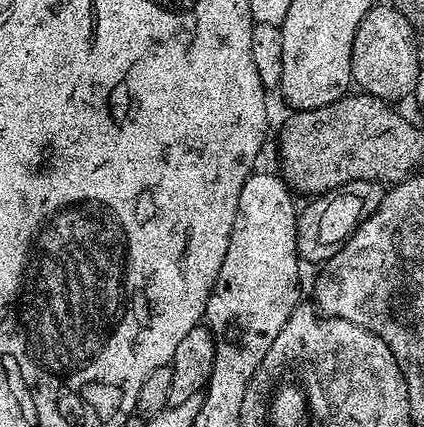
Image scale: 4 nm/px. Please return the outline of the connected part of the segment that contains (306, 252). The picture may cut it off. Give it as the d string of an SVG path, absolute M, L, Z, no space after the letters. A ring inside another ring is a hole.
M352 181L346 187L337 187L323 195L313 196L310 203L298 213L296 249L299 260L321 265L331 259L354 234L359 223L378 208L384 194L383 184L377 181Z

